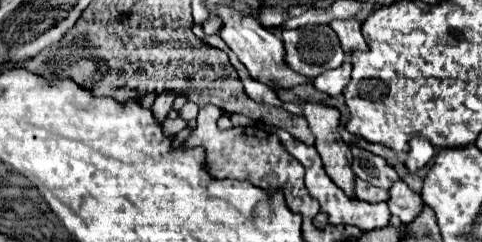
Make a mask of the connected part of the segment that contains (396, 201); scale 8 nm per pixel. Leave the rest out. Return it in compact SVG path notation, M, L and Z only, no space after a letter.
M396 181L390 189L388 189L390 197L388 197L388 209L392 215L400 217L402 223L408 223L408 219L414 219L416 211L422 207L422 199L420 193L414 193L408 189L406 183Z

